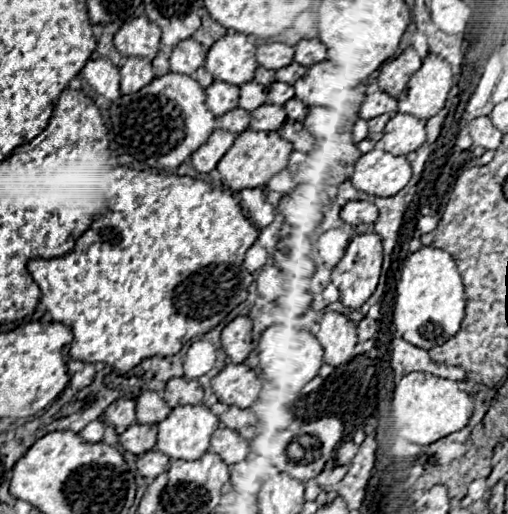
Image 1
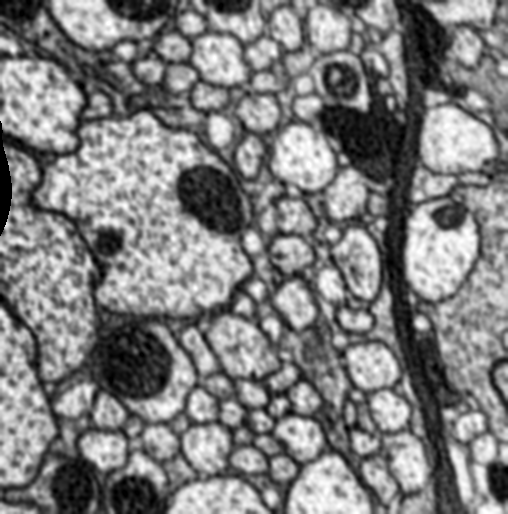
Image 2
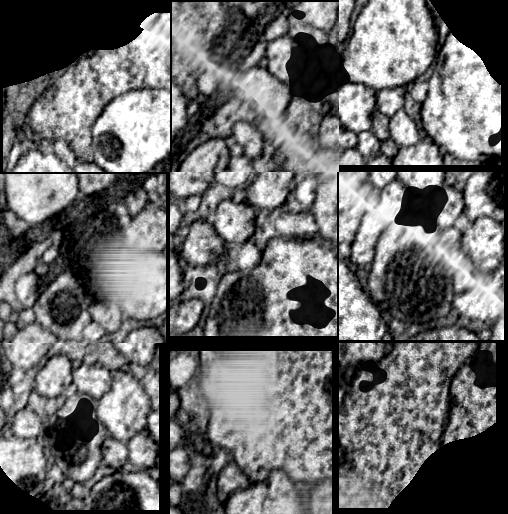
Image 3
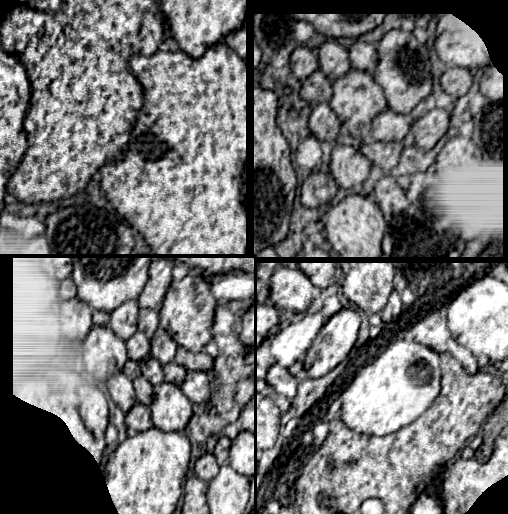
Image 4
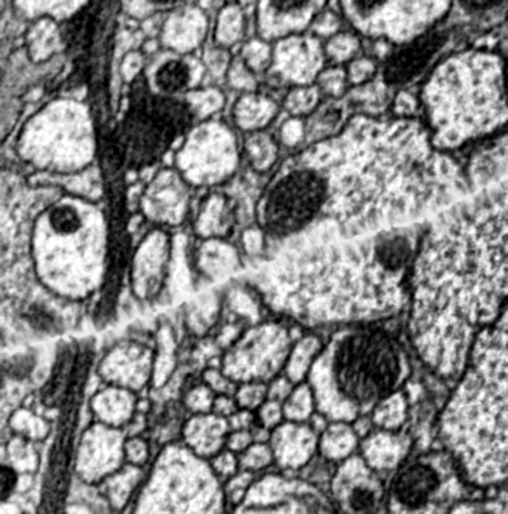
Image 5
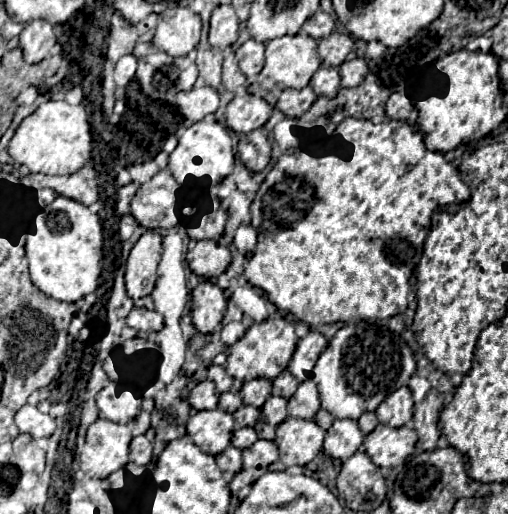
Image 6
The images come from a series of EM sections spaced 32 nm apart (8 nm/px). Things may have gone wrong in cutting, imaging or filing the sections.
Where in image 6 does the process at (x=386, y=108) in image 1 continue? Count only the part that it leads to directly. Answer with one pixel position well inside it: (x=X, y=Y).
(x=141, y=451)

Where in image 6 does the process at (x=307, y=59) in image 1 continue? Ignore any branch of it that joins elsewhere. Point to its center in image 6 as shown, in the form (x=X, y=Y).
(x=230, y=461)

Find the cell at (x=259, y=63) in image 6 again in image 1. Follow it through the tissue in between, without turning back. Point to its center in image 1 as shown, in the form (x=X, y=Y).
(x=232, y=447)

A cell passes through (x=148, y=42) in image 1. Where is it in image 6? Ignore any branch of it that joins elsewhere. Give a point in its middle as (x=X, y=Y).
(x=386, y=447)

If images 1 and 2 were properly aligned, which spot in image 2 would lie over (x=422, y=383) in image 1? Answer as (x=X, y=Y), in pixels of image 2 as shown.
(x=445, y=163)

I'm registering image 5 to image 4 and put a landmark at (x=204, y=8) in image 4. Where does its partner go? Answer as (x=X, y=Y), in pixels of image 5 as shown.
(x=461, y=106)

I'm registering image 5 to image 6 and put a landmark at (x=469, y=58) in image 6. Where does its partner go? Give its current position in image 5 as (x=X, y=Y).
(x=475, y=56)

